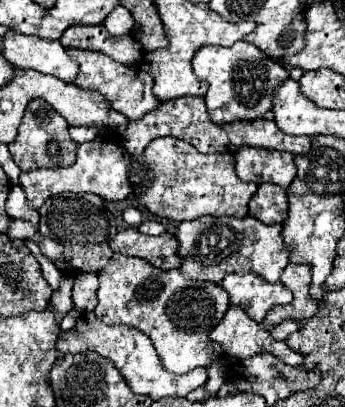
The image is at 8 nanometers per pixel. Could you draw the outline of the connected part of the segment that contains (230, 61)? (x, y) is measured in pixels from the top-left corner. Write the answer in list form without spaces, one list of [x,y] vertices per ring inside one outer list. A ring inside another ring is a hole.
[[[244,40],[236,42],[230,48],[224,46],[202,46],[192,60],[194,74],[210,84],[206,94],[206,108],[214,124],[230,124],[234,120],[252,120],[264,118],[272,110],[274,88],[290,78],[288,68],[274,62],[254,44]]]

